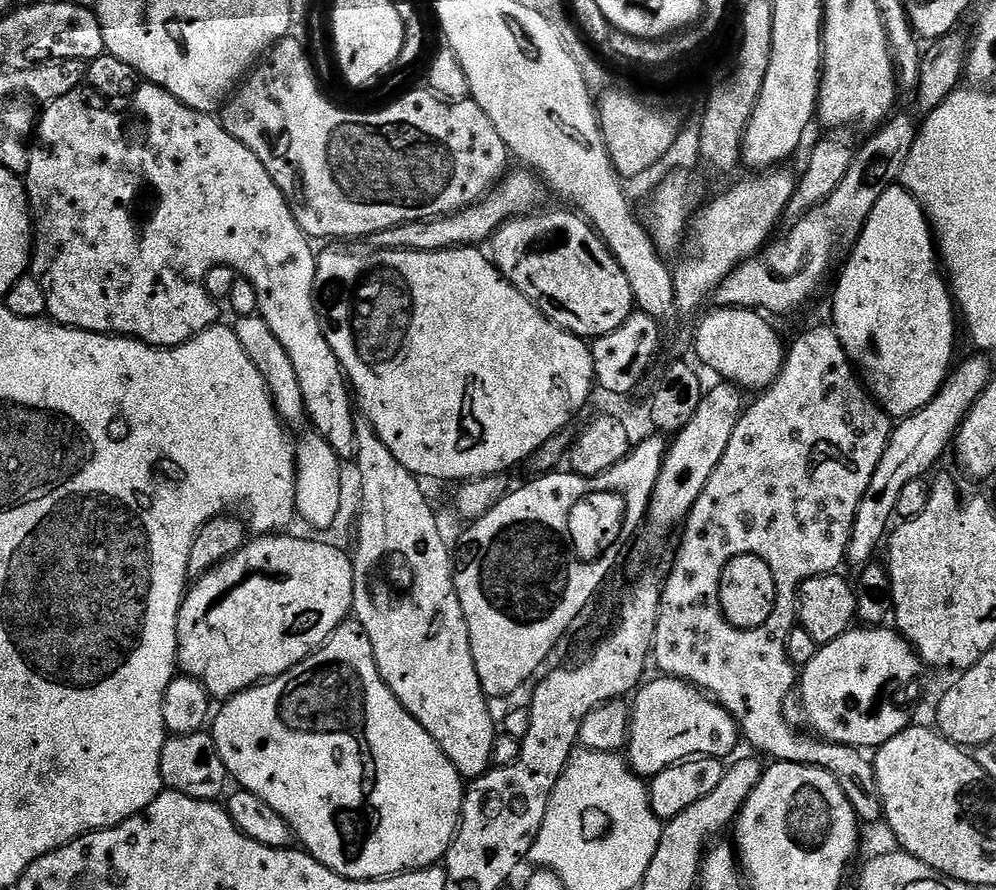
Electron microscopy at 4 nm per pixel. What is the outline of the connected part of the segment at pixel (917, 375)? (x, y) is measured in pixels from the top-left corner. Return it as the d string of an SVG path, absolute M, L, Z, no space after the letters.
M893 186L875 203L854 243L832 296L831 327L835 328L872 399L889 417L912 416L939 394L954 367L952 355L956 352L958 309L938 263L934 233L922 205L904 187Z

